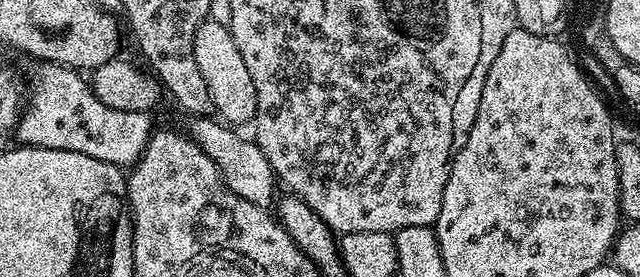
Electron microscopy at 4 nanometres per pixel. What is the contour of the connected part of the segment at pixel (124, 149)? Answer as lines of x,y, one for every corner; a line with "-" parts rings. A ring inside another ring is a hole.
39,61
36,68
38,73
34,73
28,77
28,100
25,102
24,108
21,111
21,117
18,120
16,128
16,137
22,145
30,145
33,149
63,149
64,151
80,151
80,155
92,155
92,159
100,159
104,163
112,163
119,167
133,166
135,161
140,159
140,155
144,151
144,147
148,143
151,133
154,132
156,125
155,122
150,122
152,119
150,113
137,113
136,111
116,111
116,107
107,107
104,103
100,103
100,99
96,99
91,82
86,81
81,72
77,69
69,69
66,65
57,65
51,61

